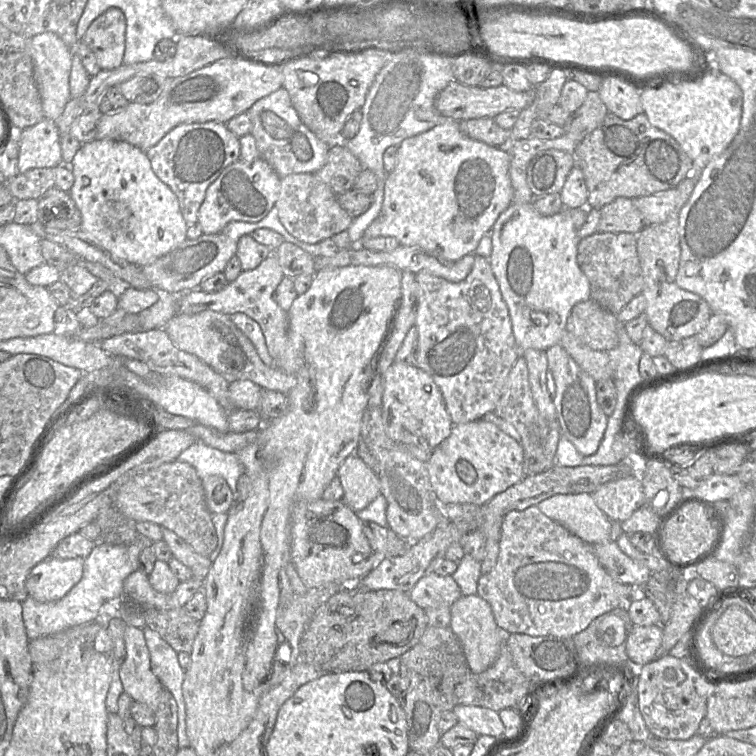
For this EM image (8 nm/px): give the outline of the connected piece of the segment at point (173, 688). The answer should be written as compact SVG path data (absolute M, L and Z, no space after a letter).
M147 626L142 630L150 654L152 672L163 687L173 695L177 703L178 747L179 749L190 747L190 741L186 732L186 709L182 691L186 670L181 668L177 652L157 632Z

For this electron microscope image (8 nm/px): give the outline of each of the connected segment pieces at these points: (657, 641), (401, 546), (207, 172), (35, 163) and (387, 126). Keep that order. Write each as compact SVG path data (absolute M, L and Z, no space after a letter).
M633 625L626 641L626 654L631 665L640 668L653 661L662 644L662 639L661 625Z
M363 522L363 532L378 556L378 563L387 557L403 555L408 549L409 544L388 527L374 522Z
M182 123L149 148L146 155L154 173L177 196L181 213L189 226L198 222L198 212L209 185L226 167L240 159L240 140L224 123Z
M48 118L16 131L19 141L18 172L33 168L56 168L62 165L60 131Z
M402 43L404 48L391 53L386 64L376 75L370 86L363 106L360 108L362 120L357 134L345 142L345 147L360 161L364 169L371 170L377 177L377 188L372 195L370 207L361 215L353 218L347 232L350 241L356 242L361 239L366 228L379 215L382 207L384 182L387 172L383 167L383 153L390 146L398 146L404 139L425 132L445 120L436 110L435 98L450 82L454 81L452 73L452 60L454 57L437 54L430 50L423 49L427 43Z

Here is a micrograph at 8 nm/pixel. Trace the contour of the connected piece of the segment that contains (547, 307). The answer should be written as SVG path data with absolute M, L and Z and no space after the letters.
M511 203L491 229L492 252L489 262L505 301L519 356L527 349L546 351L559 344L572 308L590 299L590 283L577 262L580 241L574 224L565 210L551 215L539 214L532 203Z

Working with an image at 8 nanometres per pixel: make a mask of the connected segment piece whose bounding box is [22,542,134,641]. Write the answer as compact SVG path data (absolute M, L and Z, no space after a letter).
M104 542L95 543L91 553L84 559L81 580L74 585L64 597L51 602L39 602L28 596L22 602L22 617L29 641L39 637L56 634L89 621L106 622L106 627L108 629L109 616L117 615L115 603L124 598L123 582L134 570L128 559L127 546L112 545Z

